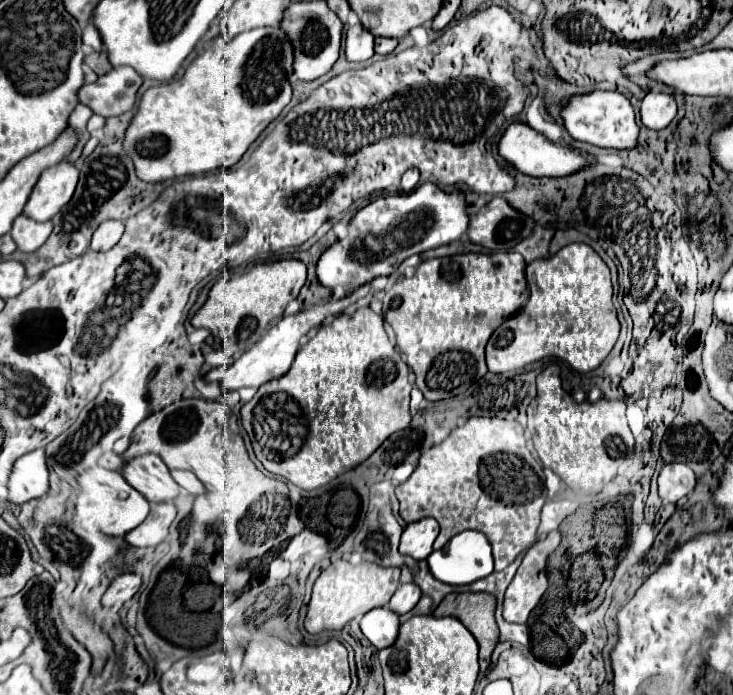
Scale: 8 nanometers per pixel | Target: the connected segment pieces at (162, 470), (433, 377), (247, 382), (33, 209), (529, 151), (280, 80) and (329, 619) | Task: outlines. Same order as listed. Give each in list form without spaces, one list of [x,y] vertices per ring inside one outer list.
[[[152,453],[128,461],[122,475],[150,503],[170,503],[182,493],[182,487],[172,479],[166,463]]]
[[[502,251],[502,253],[492,253],[492,255],[482,255],[482,253],[466,253],[466,255],[452,255],[452,257],[440,257],[440,259],[428,259],[424,263],[418,265],[414,277],[410,279],[404,279],[400,283],[394,283],[388,291],[386,291],[386,297],[384,297],[384,305],[382,305],[382,313],[384,313],[384,319],[392,325],[394,333],[396,333],[396,343],[400,347],[400,351],[406,355],[406,363],[408,367],[414,371],[416,375],[416,387],[424,393],[424,397],[428,401],[440,401],[440,399],[448,399],[448,397],[454,397],[458,393],[464,393],[474,381],[478,381],[480,377],[486,375],[486,363],[484,363],[484,347],[490,339],[490,335],[494,333],[496,327],[500,327],[508,317],[512,317],[520,307],[524,307],[524,303],[528,301],[528,285],[526,285],[526,279],[524,279],[524,269],[526,269],[526,263],[522,259],[520,253],[516,251]]]
[[[354,293],[354,295],[346,297],[346,299],[332,301],[332,303],[326,303],[326,305],[314,305],[314,307],[310,307],[308,311],[302,311],[302,313],[298,313],[298,315],[282,317],[282,321],[278,321],[278,323],[266,333],[266,337],[264,337],[260,343],[256,343],[252,349],[248,349],[248,351],[246,351],[240,359],[236,359],[230,367],[214,367],[214,369],[210,369],[210,371],[202,377],[202,381],[206,381],[206,383],[220,383],[224,389],[234,391],[234,389],[240,389],[240,387],[256,387],[256,389],[258,389],[260,385],[264,385],[264,383],[268,383],[268,381],[272,381],[272,379],[282,377],[282,375],[290,369],[290,365],[292,365],[292,361],[294,361],[294,355],[296,355],[296,351],[298,351],[298,345],[300,345],[300,339],[302,339],[312,327],[318,327],[318,325],[324,321],[324,317],[336,315],[338,309],[342,311],[344,307],[350,305],[350,301],[356,301],[358,297],[360,297],[360,293]]]
[[[68,161],[46,169],[24,207],[24,215],[38,223],[50,221],[72,199],[76,183],[78,169]]]
[[[512,123],[506,133],[502,135],[500,143],[498,143],[498,151],[500,155],[510,161],[518,171],[528,173],[532,177],[560,177],[560,175],[572,175],[572,171],[578,171],[580,167],[584,167],[584,163],[588,163],[586,159],[582,159],[580,155],[574,155],[568,149],[556,147],[552,143],[546,141],[546,137],[542,137],[538,131],[534,131],[528,125],[522,123]]]
[[[260,27],[240,33],[222,47],[214,41],[212,49],[206,49],[190,63],[180,81],[160,83],[142,95],[138,113],[124,139],[124,149],[136,163],[136,175],[148,183],[158,183],[216,169],[230,169],[236,165],[258,135],[290,103],[292,87],[288,83],[288,75],[294,73],[292,63],[294,47],[282,27]]]
[[[342,559],[334,561],[320,573],[320,577],[314,583],[304,627],[308,633],[342,629],[354,617],[362,617],[370,609],[386,605],[394,595],[394,591],[398,589],[398,585],[400,585],[400,569],[396,567],[380,567],[368,561],[362,561],[360,565],[352,565]]]

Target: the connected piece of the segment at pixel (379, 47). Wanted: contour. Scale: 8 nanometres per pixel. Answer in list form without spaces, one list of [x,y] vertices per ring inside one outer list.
[[[376,37],[376,47],[374,47],[374,51],[376,51],[376,53],[380,53],[380,55],[388,55],[388,53],[392,53],[392,51],[396,49],[396,45],[398,45],[398,41],[396,41],[396,39]]]

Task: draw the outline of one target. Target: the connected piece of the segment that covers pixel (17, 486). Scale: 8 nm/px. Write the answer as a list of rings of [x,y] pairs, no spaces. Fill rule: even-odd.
[[[44,449],[32,451],[14,463],[8,489],[10,489],[8,501],[14,505],[28,503],[48,493],[50,485],[48,485],[48,467]]]

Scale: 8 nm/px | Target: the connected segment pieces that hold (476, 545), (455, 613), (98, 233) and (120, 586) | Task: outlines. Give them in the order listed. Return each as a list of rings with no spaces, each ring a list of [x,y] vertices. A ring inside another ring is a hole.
[[[462,531],[454,535],[442,549],[434,551],[428,557],[428,567],[432,575],[436,575],[438,581],[448,585],[470,585],[478,579],[488,577],[494,571],[494,559],[492,559],[492,547],[488,539],[480,531]]]
[[[463,592],[448,594],[433,611],[435,617],[455,617],[478,639],[480,665],[484,671],[490,667],[490,655],[498,643],[498,625],[494,621],[494,609],[496,609],[494,595]],[[451,601],[454,603],[452,609],[448,605]]]
[[[104,221],[94,231],[90,249],[92,251],[108,251],[108,249],[112,249],[120,241],[122,233],[124,233],[124,223],[122,221]]]
[[[122,573],[122,575],[118,575],[110,583],[108,591],[104,593],[102,605],[104,607],[120,607],[120,605],[124,605],[126,601],[130,601],[138,593],[140,585],[142,585],[142,579],[140,579],[138,573]]]

